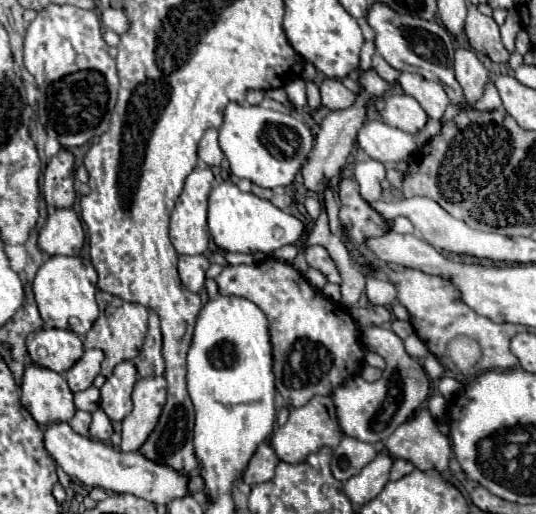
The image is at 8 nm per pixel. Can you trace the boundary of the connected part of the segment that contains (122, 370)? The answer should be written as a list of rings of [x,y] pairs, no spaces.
[[[121,362],[115,366],[113,376],[107,378],[107,382],[101,388],[101,408],[103,412],[115,420],[121,422],[131,410],[131,392],[137,382],[137,370],[133,362]]]

